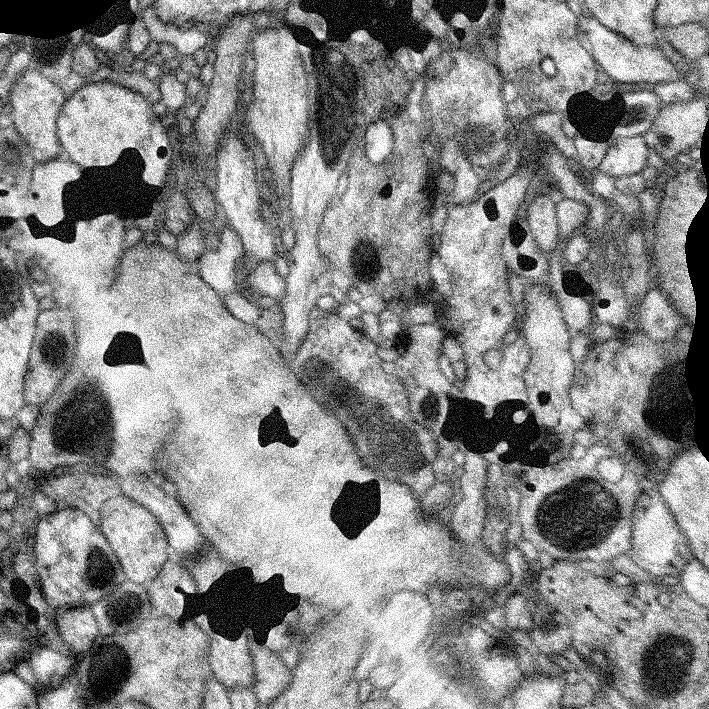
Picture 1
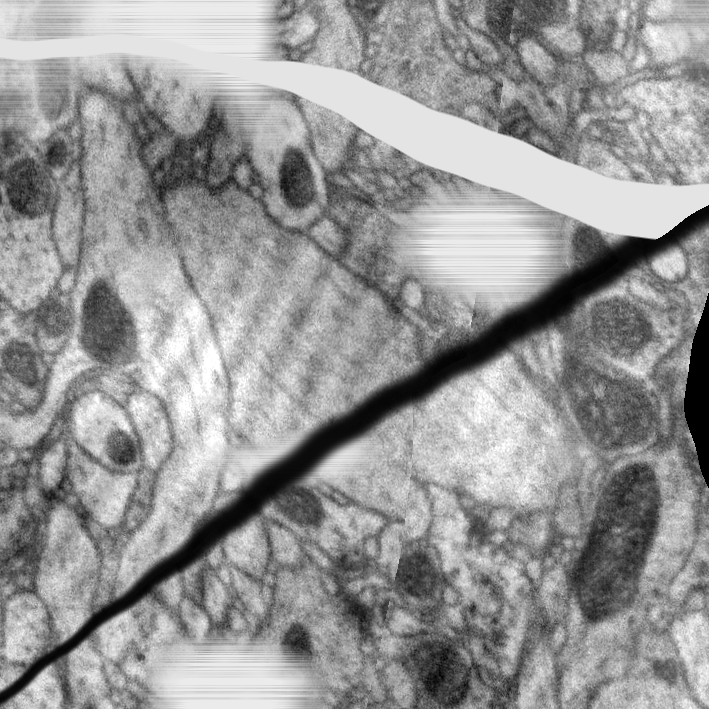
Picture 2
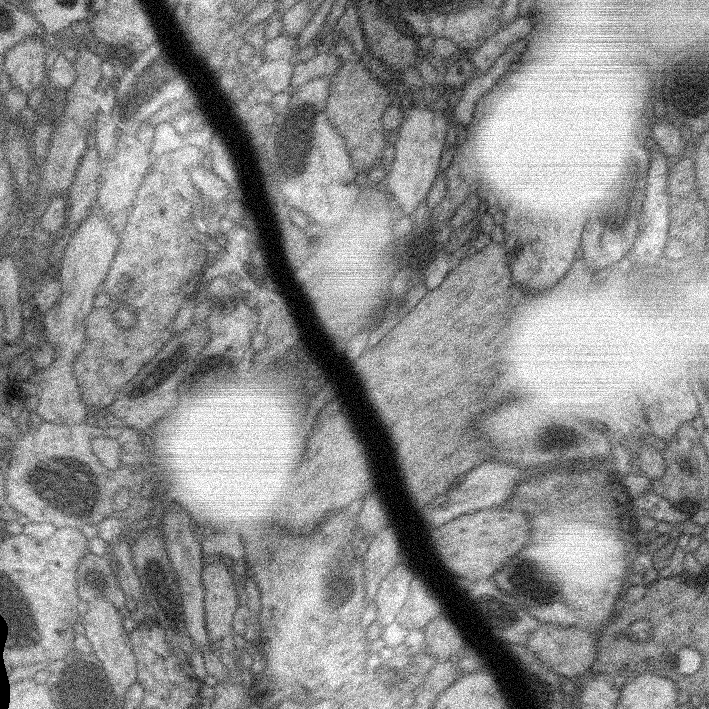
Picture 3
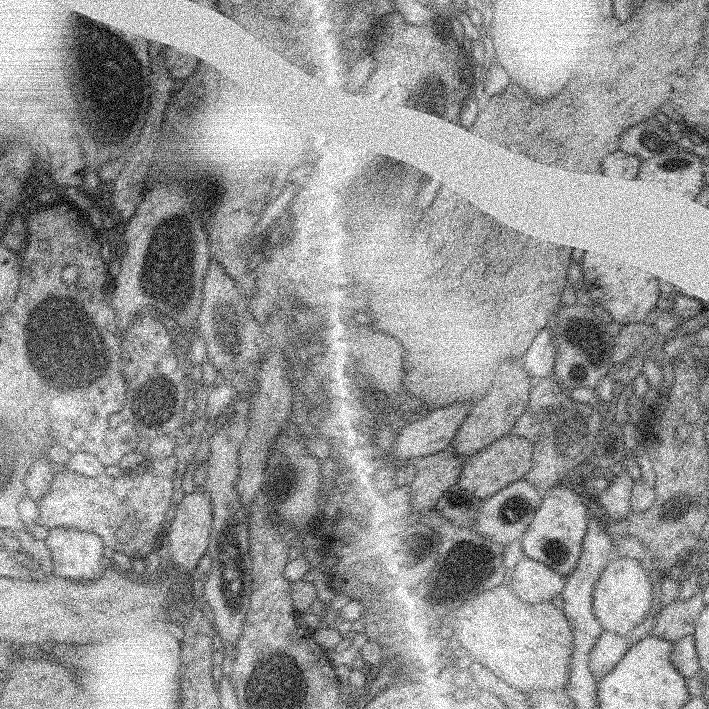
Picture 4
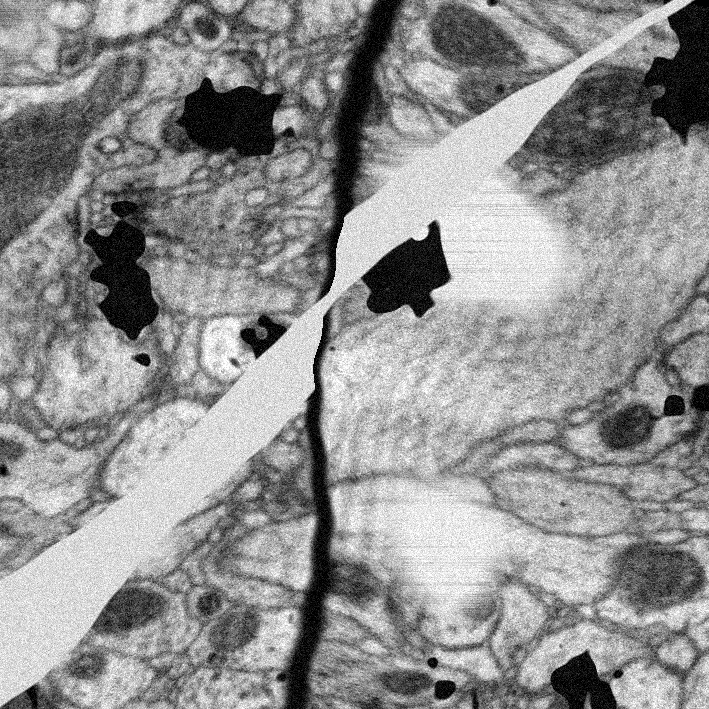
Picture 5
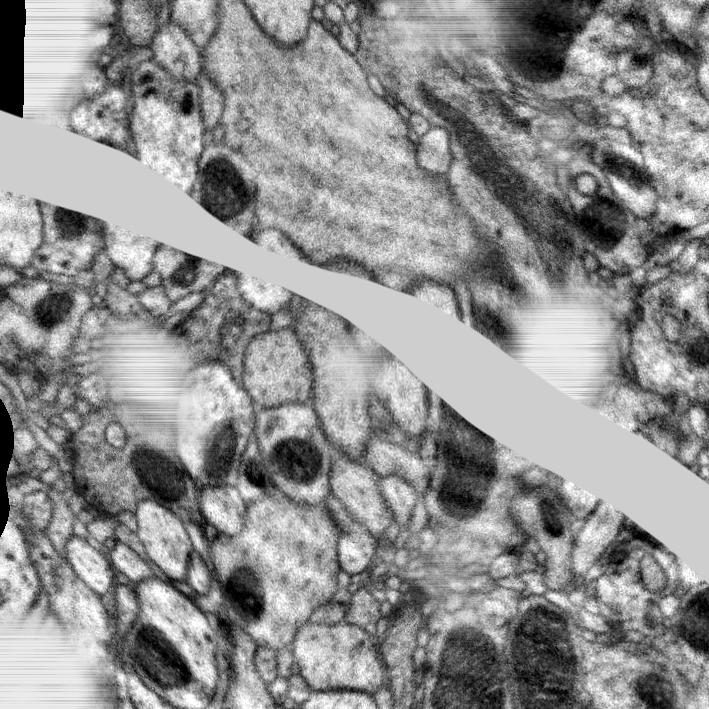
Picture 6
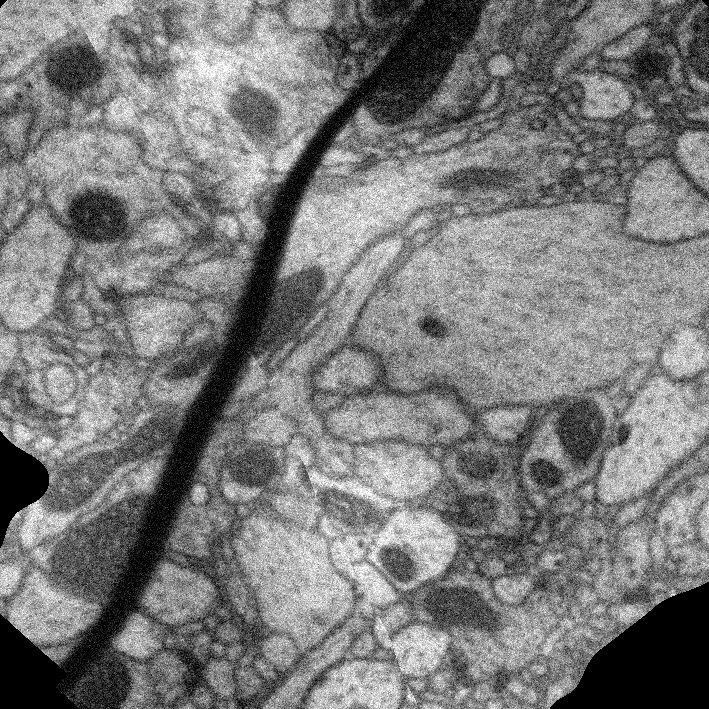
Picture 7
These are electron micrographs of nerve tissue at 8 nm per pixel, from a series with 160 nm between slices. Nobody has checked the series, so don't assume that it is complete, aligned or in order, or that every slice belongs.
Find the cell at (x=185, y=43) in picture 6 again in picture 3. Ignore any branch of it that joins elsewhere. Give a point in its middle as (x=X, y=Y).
(x=653, y=226)

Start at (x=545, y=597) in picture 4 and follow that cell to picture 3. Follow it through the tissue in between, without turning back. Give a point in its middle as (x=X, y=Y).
(x=564, y=648)

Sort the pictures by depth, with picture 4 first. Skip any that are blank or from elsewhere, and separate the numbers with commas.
4, 7, 6, 3, 1, 2, 5

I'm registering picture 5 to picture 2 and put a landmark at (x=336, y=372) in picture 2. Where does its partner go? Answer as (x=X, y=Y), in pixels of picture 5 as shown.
(x=424, y=363)

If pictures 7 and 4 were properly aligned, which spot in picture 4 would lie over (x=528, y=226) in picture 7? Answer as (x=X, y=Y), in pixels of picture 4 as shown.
(x=411, y=259)

